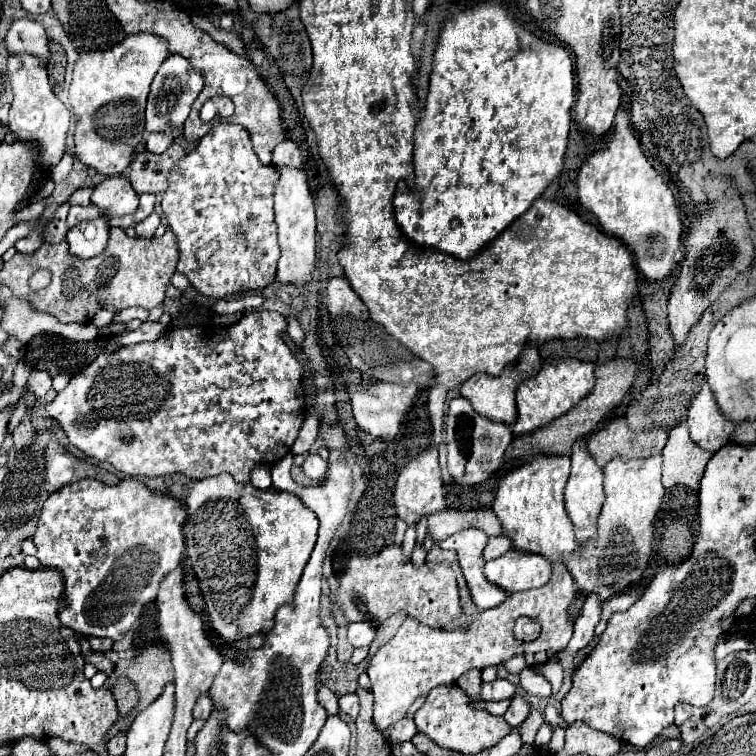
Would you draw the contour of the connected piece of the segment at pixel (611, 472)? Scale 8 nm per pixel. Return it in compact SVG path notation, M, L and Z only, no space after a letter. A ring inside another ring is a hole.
M661 455L645 459L611 459L605 465L605 503L597 521L597 539L577 545L565 559L577 587L583 593L597 593L607 601L643 579L651 557L653 521L661 507L665 487L661 483Z

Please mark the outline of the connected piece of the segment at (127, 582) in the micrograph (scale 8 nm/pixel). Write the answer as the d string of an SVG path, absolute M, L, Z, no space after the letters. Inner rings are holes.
M81 479L49 495L33 543L37 545L37 559L41 565L55 567L63 575L65 607L59 611L59 621L81 635L119 641L139 619L143 607L155 599L161 579L181 565L185 557L185 517L187 511L179 499L153 493L145 481L139 479L123 479L113 487L97 479Z

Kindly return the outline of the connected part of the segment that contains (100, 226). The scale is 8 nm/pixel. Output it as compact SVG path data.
M103 217L79 223L67 233L69 251L81 259L99 255L105 249L107 239L109 239L109 223Z

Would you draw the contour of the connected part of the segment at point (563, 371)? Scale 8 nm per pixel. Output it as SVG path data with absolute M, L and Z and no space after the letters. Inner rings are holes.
M547 359L543 367L527 377L519 387L517 387L517 419L511 425L513 435L523 435L531 433L549 421L557 419L559 415L567 413L579 399L583 399L595 385L595 375L593 375L595 365L579 359Z

